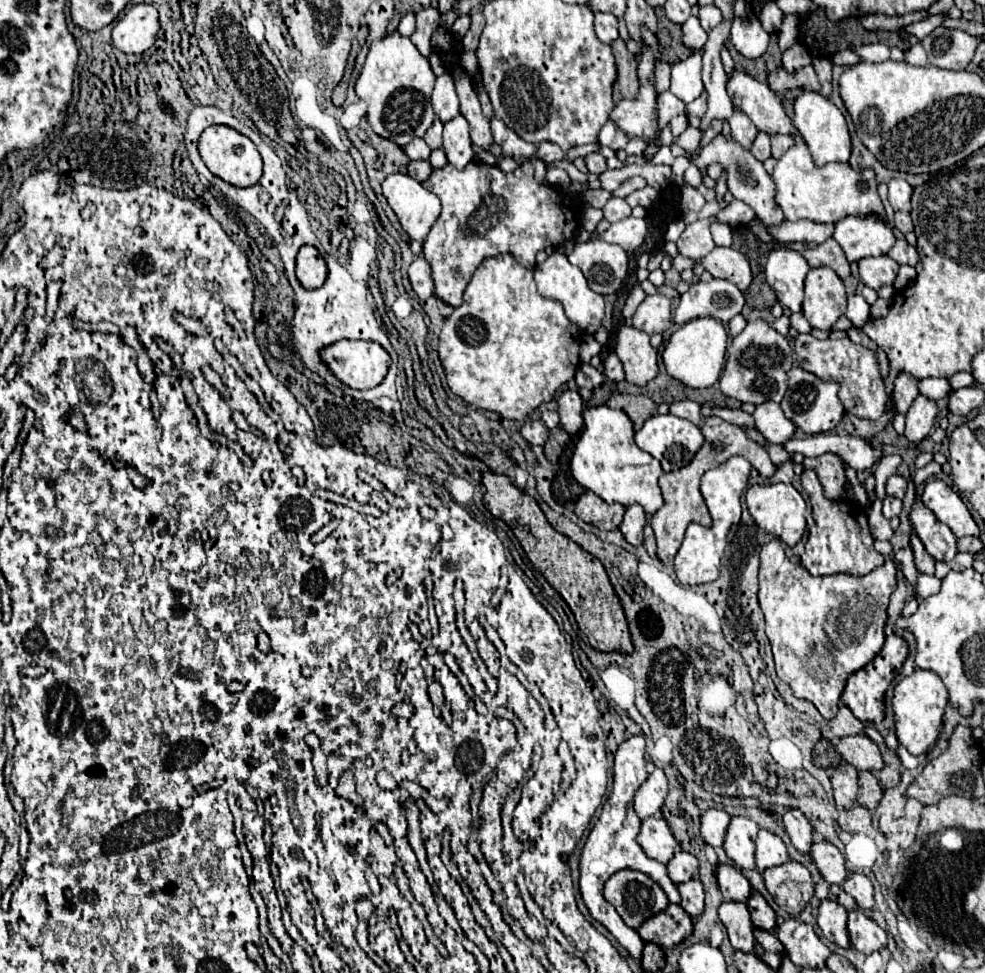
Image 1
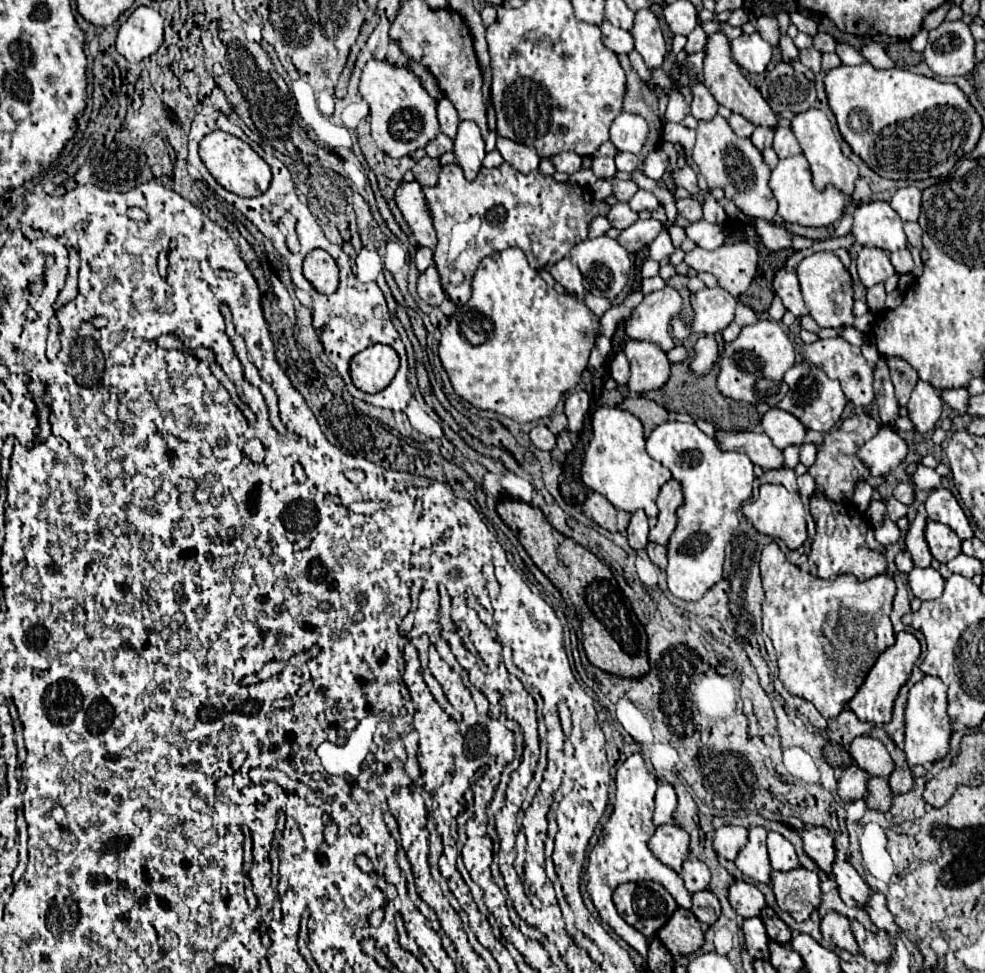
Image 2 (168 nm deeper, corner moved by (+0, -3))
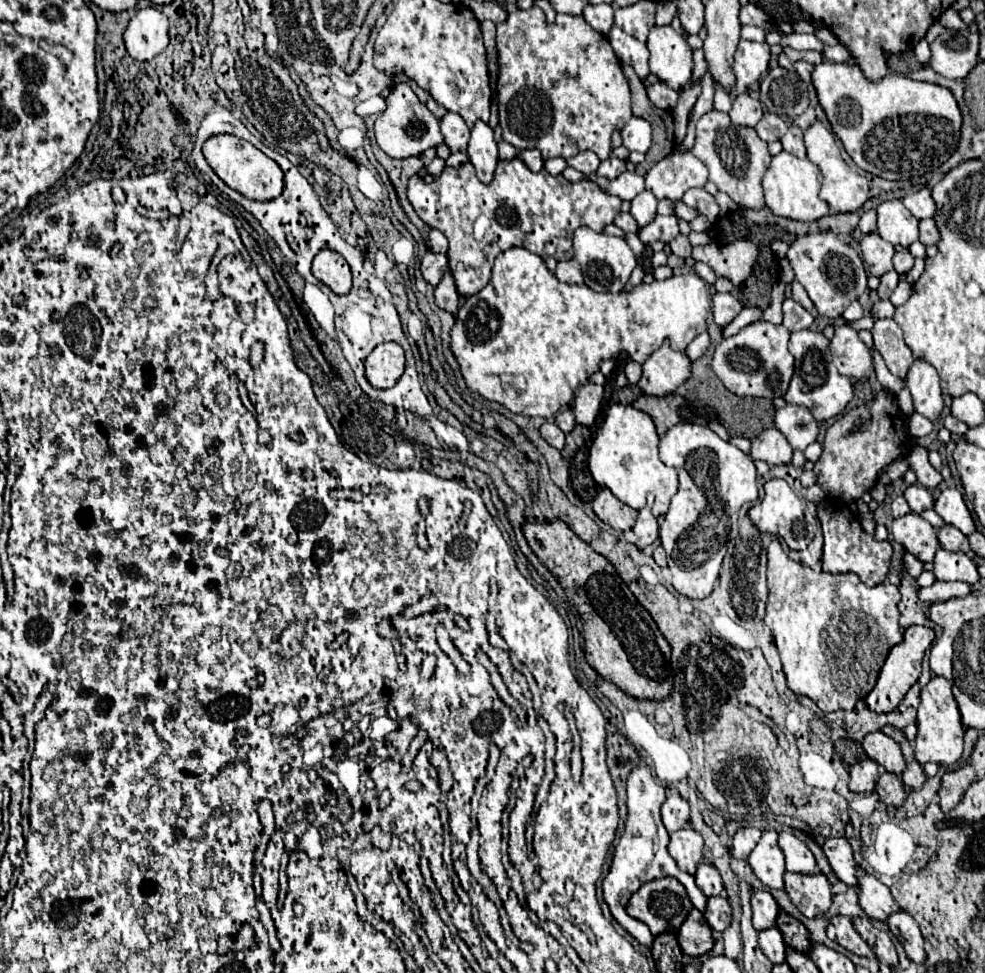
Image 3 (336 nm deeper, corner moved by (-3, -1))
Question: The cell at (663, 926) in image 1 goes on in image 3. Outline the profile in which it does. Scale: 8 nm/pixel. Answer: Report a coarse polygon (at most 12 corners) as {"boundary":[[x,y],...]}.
{"boundary":[[691,909],[677,939],[683,953],[701,957],[715,945],[703,913]]}

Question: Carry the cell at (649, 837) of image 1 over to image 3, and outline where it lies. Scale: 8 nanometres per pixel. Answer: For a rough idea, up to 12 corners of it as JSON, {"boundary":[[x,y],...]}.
{"boundary":[[691,827],[671,833],[669,855],[693,875],[703,837]]}

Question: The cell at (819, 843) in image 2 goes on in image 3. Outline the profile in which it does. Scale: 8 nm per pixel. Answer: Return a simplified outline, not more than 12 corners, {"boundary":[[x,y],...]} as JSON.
{"boundary":[[845,837],[827,839],[823,851],[835,875],[857,887],[857,863]]}

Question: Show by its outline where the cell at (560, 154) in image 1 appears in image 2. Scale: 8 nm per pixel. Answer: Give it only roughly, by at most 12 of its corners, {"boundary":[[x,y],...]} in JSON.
{"boundary":[[556,153],[550,161],[556,171],[574,175],[582,167],[582,157]]}

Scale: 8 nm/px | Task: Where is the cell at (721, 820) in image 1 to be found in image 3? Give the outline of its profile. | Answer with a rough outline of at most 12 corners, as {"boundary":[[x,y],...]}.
{"boundary":[[739,829],[733,837],[731,855],[747,859],[759,843],[761,831]]}

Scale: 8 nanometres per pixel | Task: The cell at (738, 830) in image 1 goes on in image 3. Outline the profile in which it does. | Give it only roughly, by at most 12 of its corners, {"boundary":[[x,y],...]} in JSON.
{"boundary":[[763,831],[749,865],[765,887],[783,889],[777,831]]}

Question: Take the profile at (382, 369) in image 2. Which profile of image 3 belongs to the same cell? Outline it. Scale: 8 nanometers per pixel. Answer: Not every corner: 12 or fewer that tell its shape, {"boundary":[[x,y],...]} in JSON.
{"boundary":[[381,343],[365,361],[377,389],[393,387],[405,369],[403,347]]}

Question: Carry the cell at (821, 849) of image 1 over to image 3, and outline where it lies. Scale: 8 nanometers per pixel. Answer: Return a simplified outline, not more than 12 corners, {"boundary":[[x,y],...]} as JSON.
{"boundary":[[859,875],[859,905],[871,919],[901,911],[889,887]]}

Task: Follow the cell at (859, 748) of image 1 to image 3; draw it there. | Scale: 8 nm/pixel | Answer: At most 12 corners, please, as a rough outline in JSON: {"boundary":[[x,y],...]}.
{"boundary":[[885,733],[863,739],[865,753],[885,771],[901,775],[905,757]]}

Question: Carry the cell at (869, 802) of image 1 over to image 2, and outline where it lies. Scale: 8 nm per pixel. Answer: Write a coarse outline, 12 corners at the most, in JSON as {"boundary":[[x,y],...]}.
{"boundary":[[882,777],[868,779],[866,805],[874,811],[888,811],[892,791]]}

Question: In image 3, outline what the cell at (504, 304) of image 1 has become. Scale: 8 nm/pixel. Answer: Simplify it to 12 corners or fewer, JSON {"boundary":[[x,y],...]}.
{"boundary":[[513,247],[467,297],[469,389],[549,419],[707,329],[695,273],[597,293]]}

